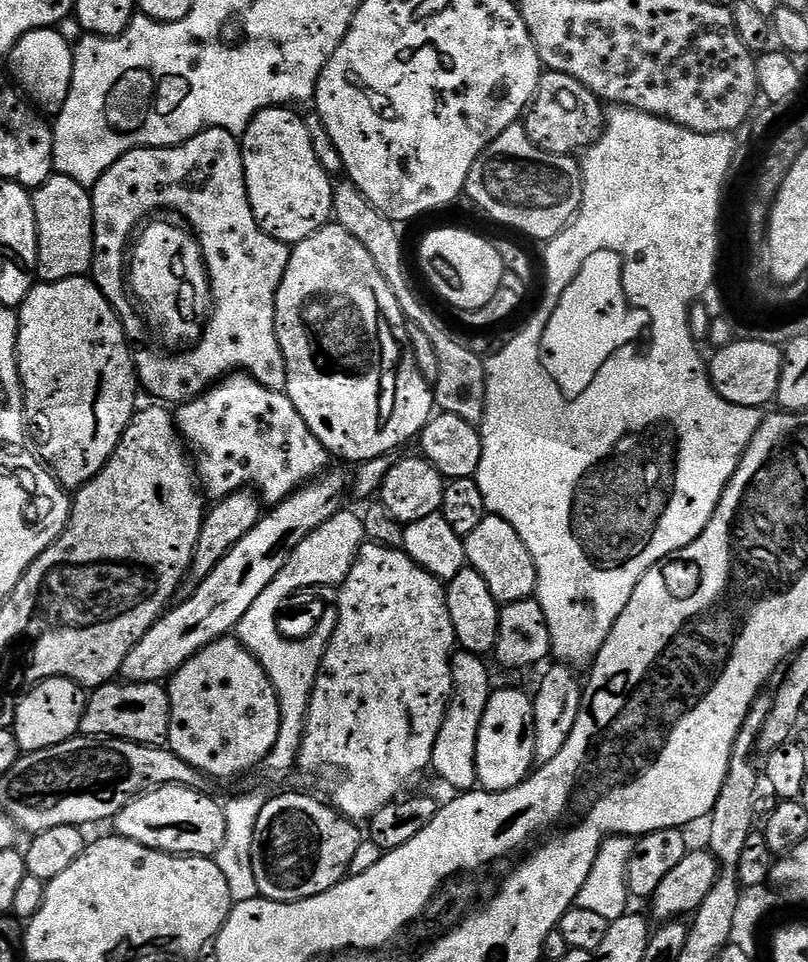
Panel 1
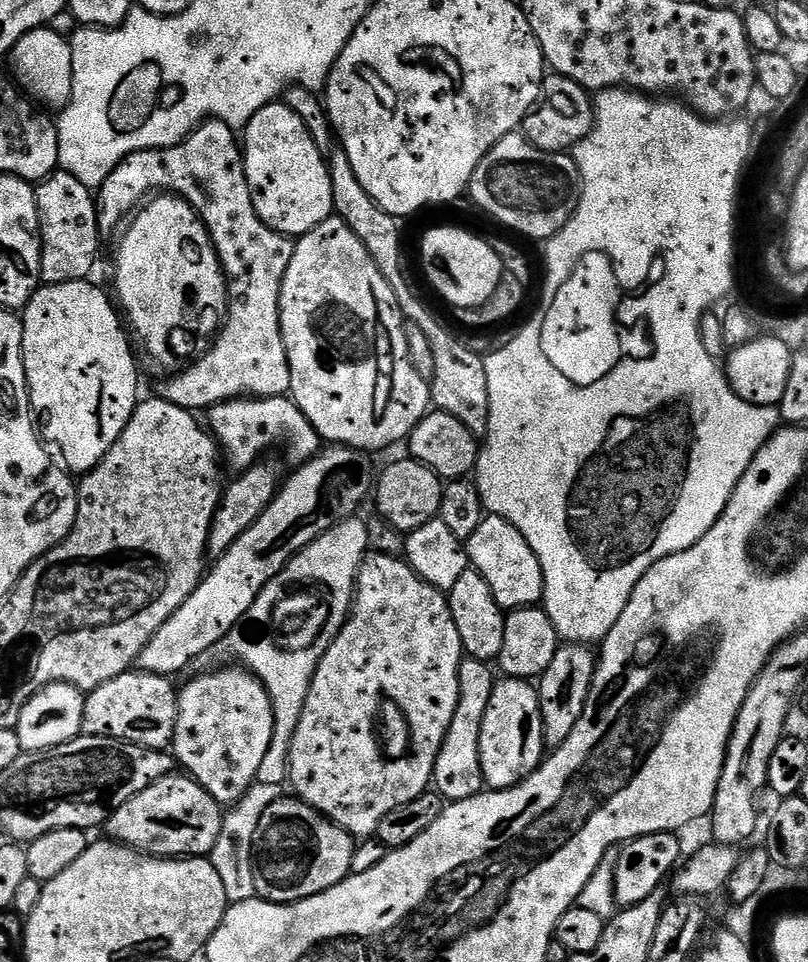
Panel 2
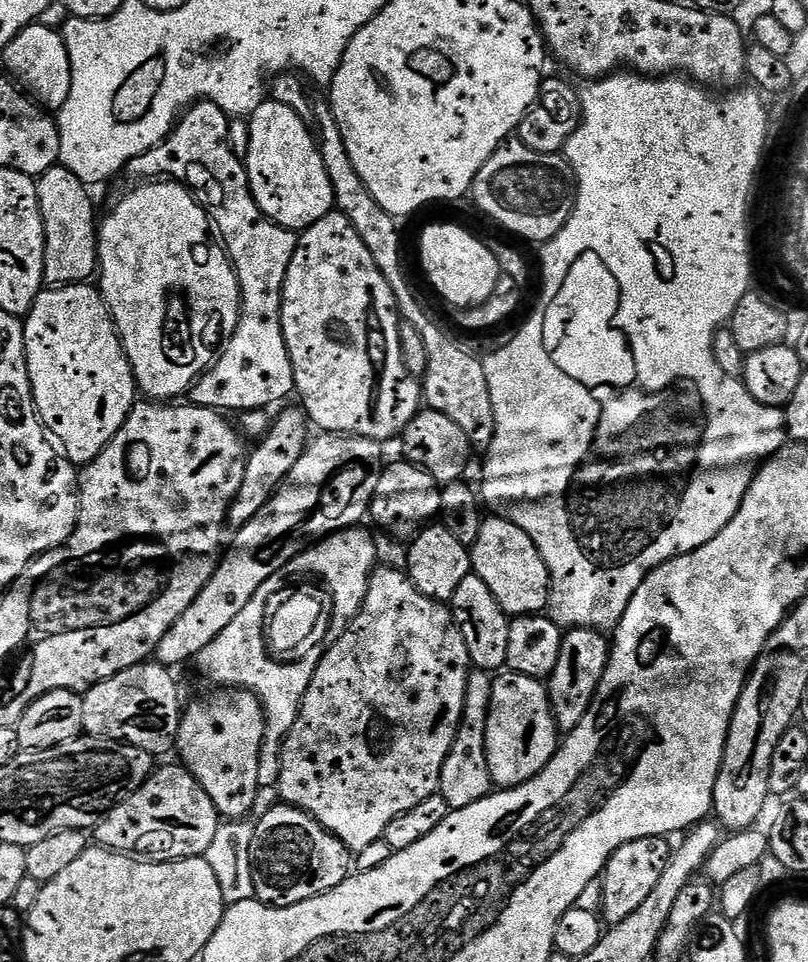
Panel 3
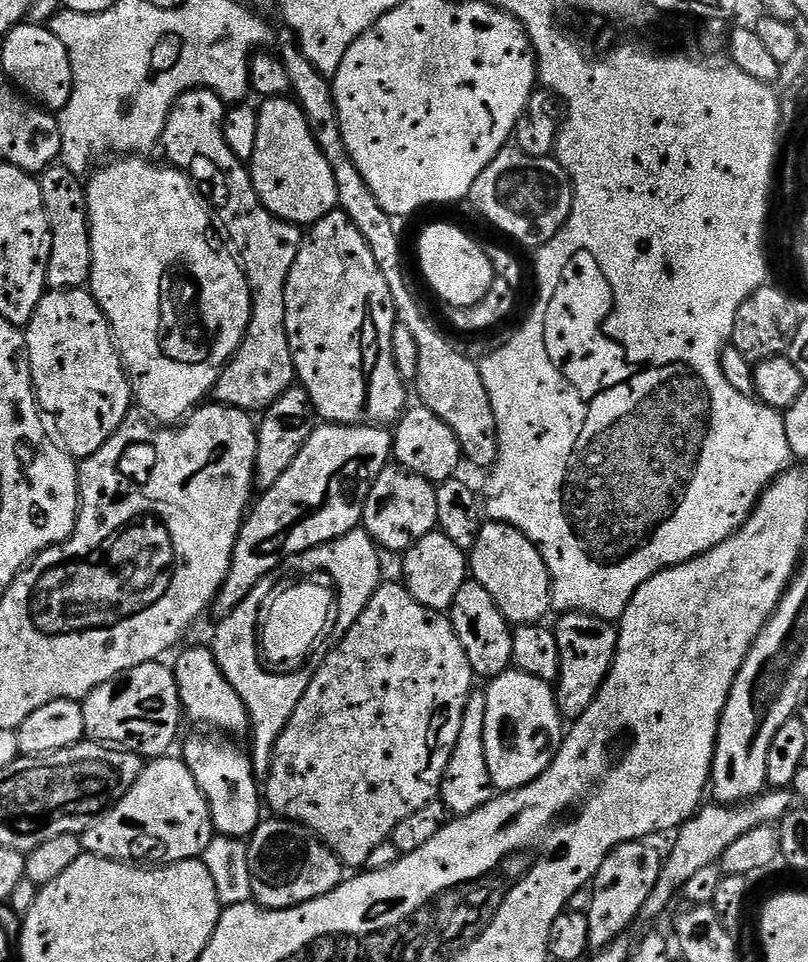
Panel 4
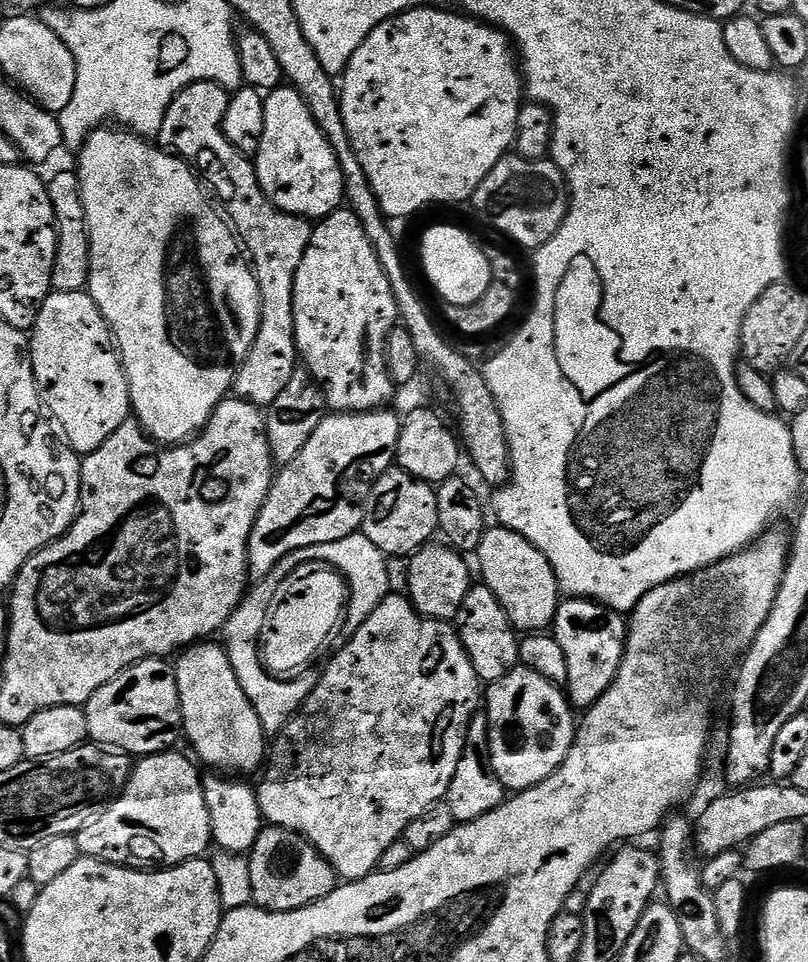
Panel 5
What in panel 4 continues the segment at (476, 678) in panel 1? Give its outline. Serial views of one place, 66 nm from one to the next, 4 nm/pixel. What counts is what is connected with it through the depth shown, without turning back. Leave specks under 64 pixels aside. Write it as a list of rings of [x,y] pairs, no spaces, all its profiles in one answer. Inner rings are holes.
[[[473,691],[462,718],[462,730],[454,746],[454,754],[448,763],[444,781],[440,787],[439,799],[443,800],[453,817],[474,814],[494,798],[494,787],[490,778],[490,766],[486,762],[486,698],[484,692]]]

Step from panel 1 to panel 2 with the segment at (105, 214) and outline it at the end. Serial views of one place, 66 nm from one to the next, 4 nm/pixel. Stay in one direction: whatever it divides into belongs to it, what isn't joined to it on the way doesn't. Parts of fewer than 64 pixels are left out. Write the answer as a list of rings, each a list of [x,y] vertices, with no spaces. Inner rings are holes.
[[[209,119],[173,148],[151,148],[145,152],[135,152],[117,164],[115,170],[106,178],[106,182],[102,182],[95,193],[101,233],[108,234],[116,227],[119,229],[145,203],[146,198],[153,194],[172,193],[185,200],[200,215],[201,222],[208,227],[216,256],[220,259],[220,269],[228,282],[228,311],[211,348],[203,356],[191,361],[183,370],[169,375],[172,376],[169,380],[162,381],[158,392],[159,399],[174,402],[174,406],[182,406],[187,412],[200,414],[227,400],[261,400],[288,396],[292,387],[286,346],[282,342],[280,329],[280,291],[286,266],[290,266],[290,258],[296,245],[289,237],[270,230],[270,226],[266,226],[266,222],[258,218],[254,202],[250,198],[250,186],[246,182],[242,148],[238,143],[237,133],[230,126],[220,120]]]

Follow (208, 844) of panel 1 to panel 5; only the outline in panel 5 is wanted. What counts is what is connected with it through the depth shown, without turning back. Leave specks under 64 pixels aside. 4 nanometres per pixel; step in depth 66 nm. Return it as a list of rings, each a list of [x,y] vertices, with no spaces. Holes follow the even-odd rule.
[[[177,750],[156,752],[153,756],[143,757],[143,759],[133,767],[132,776],[128,779],[128,784],[124,787],[123,792],[121,792],[111,804],[107,805],[92,823],[88,824],[81,832],[75,833],[81,857],[90,860],[105,860],[108,864],[118,864],[121,866],[171,866],[173,864],[185,864],[187,860],[195,860],[205,855],[204,851],[207,850],[208,844],[210,848],[210,845],[213,843],[213,838],[210,810],[206,806],[202,776],[196,773],[197,765],[193,763],[191,759],[188,761],[182,753],[176,751]]]

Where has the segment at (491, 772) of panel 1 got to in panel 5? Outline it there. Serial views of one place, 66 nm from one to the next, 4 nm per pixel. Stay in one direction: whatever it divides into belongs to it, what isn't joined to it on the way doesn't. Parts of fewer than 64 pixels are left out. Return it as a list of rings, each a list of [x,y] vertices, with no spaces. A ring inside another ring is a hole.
[[[518,666],[510,674],[506,674],[506,678],[491,681],[487,685],[486,708],[487,704],[490,762],[504,789],[512,794],[525,792],[527,788],[538,786],[546,778],[550,778],[550,774],[558,771],[570,754],[578,724],[575,719],[572,721],[574,709],[567,695],[557,685],[542,678],[542,674],[534,674],[534,670]]]

